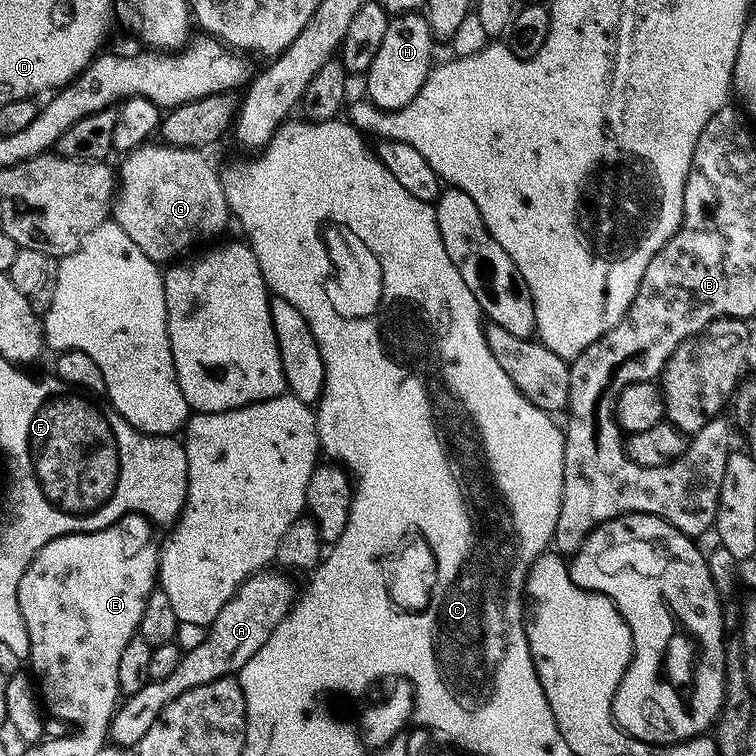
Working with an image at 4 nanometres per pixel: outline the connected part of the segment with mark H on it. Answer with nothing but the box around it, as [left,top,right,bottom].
[366,15,434,112]

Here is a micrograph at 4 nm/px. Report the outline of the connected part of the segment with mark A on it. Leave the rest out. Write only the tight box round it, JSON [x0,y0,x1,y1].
[111,570,298,750]

